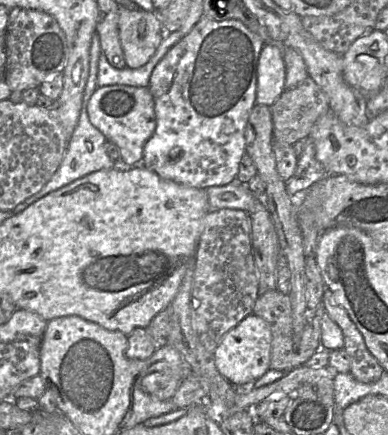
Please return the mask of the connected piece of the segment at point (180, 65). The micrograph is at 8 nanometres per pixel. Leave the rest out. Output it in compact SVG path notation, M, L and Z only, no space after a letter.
M202 16L191 31L166 53L162 60L155 66L148 86L154 98L157 124L154 134L144 146L142 164L145 168L164 179L199 189L226 185L237 178L239 163L242 156L246 153L245 128L250 112L256 104L258 62L264 45L263 39L257 33L251 31L237 19L216 21Z

